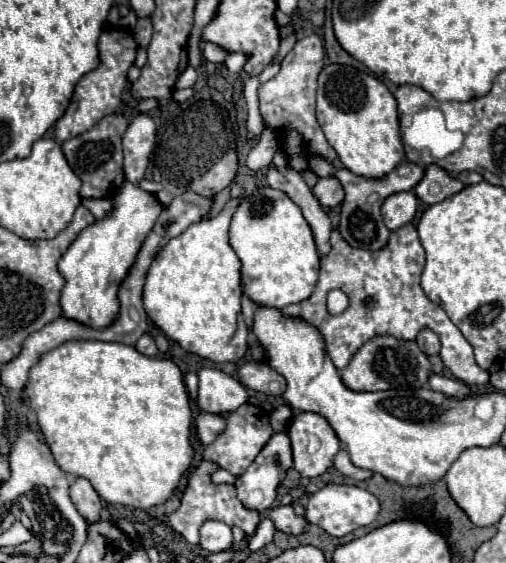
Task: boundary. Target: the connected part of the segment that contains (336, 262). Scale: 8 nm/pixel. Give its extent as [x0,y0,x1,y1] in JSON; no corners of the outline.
[281,224,489,386]

